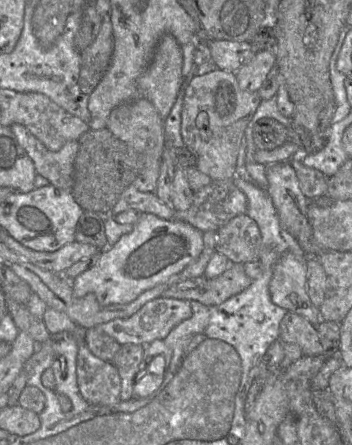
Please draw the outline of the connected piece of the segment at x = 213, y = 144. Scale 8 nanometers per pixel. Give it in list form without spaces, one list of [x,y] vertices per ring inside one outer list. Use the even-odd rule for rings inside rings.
[[[219,68],[207,74],[194,74],[187,78],[183,90],[181,136],[184,145],[197,156],[195,167],[211,180],[234,178],[244,129],[262,99],[257,92],[242,90],[235,73]]]

